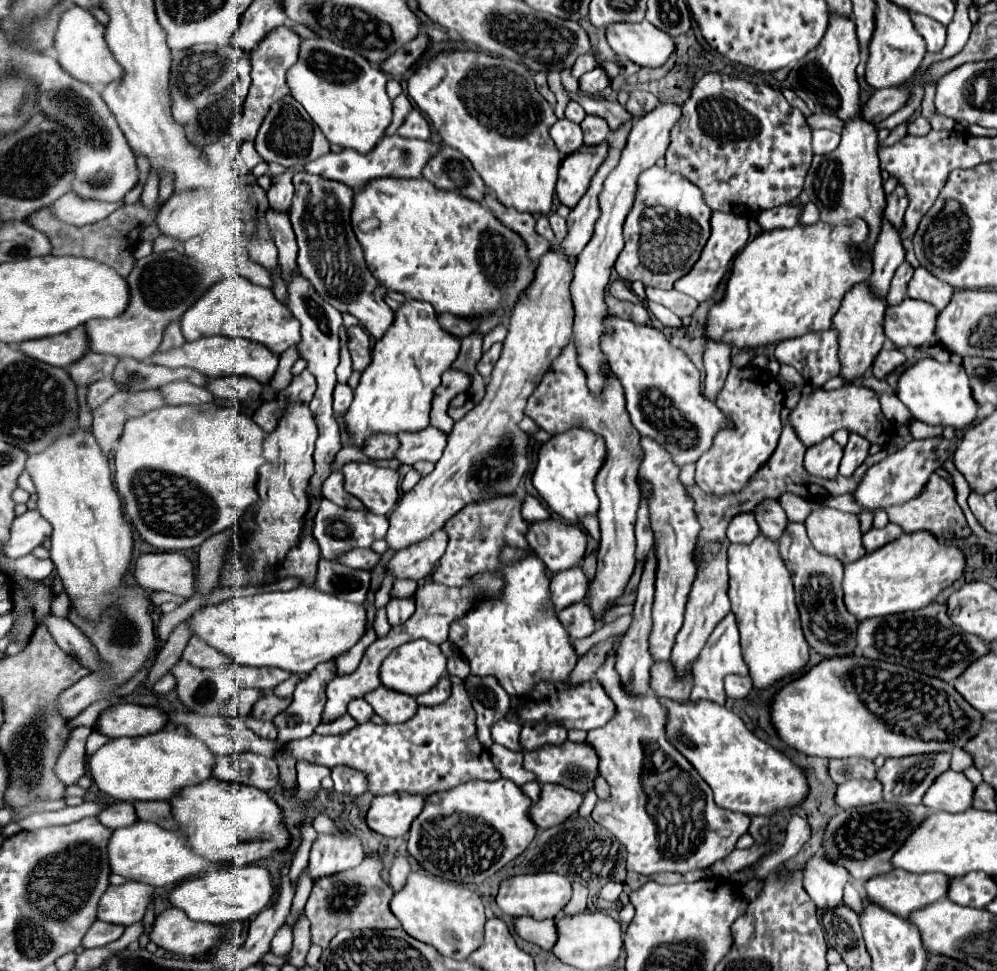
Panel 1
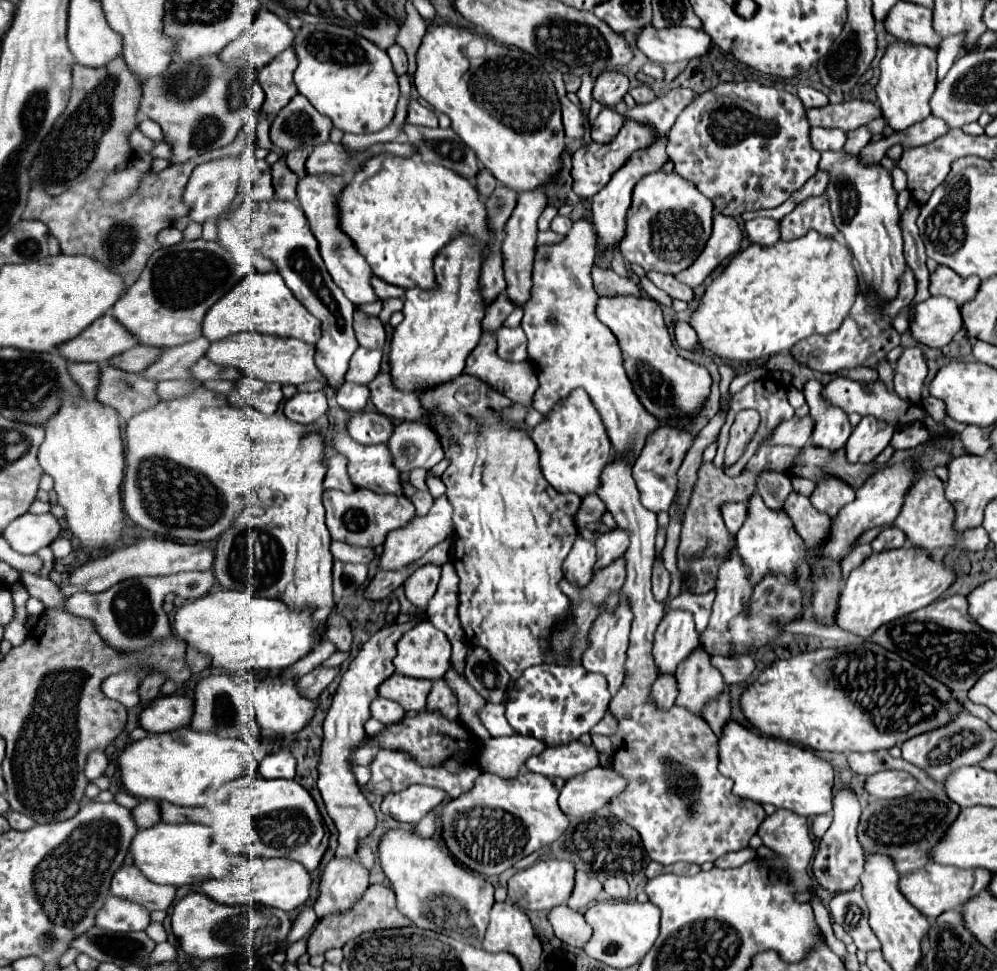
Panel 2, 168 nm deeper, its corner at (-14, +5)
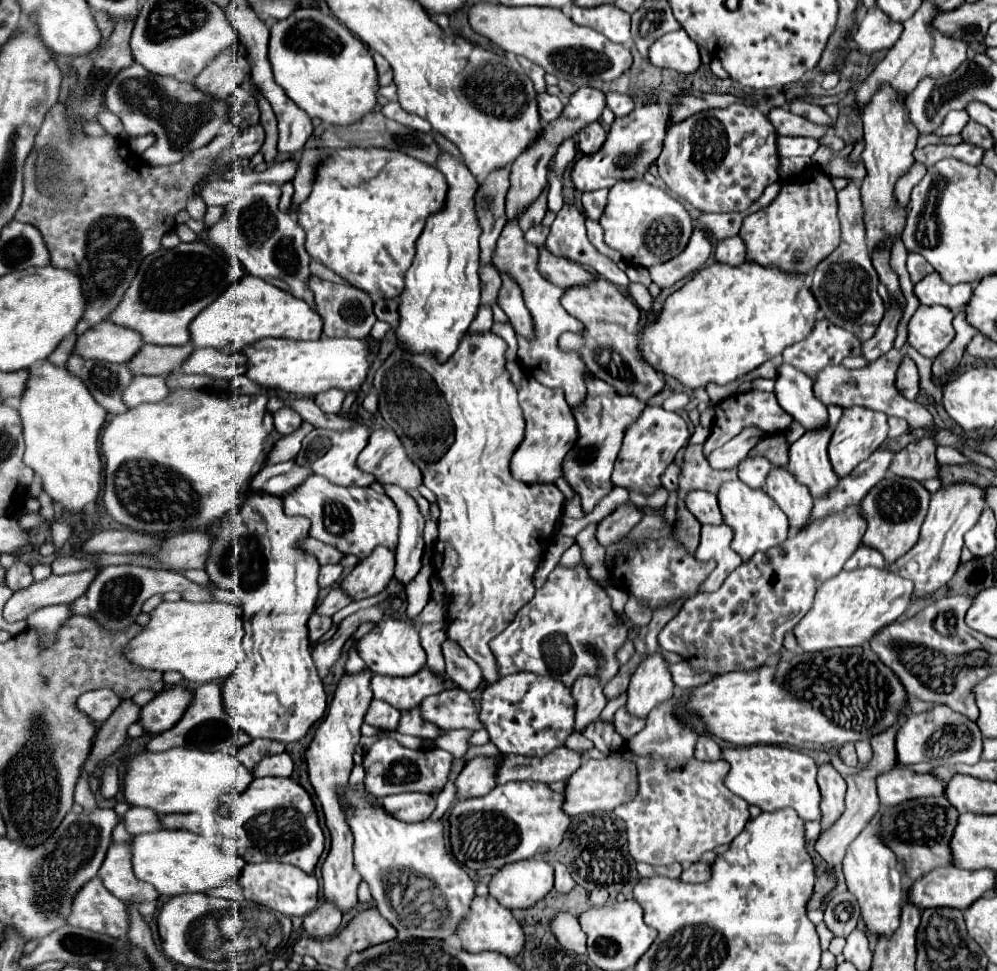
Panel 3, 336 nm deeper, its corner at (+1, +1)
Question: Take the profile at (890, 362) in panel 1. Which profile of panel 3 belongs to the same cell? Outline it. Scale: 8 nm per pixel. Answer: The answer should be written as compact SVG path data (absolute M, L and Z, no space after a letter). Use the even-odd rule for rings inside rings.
M905 355L903 363L901 363L899 371L897 371L897 389L909 401L915 401L915 397L919 393L919 373L917 373L917 365L907 355Z

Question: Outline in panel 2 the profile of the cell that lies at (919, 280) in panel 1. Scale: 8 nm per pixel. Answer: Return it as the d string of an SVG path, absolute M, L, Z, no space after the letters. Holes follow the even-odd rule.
M938 265L936 271L930 275L930 295L944 295L954 299L958 305L970 301L978 291L980 279L978 277L960 277L952 269Z

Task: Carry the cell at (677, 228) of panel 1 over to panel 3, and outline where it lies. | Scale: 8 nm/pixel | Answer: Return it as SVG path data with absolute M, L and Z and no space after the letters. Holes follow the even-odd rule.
M617 181L607 195L605 211L599 219L605 231L605 243L623 255L627 265L653 267L677 257L693 233L693 219L685 207L663 189L641 181Z

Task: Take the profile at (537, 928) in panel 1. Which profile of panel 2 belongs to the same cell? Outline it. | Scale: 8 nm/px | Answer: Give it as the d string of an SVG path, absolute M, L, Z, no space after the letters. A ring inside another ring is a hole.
M560 905L560 907L554 907L550 913L548 913L548 921L552 923L552 929L554 929L554 935L572 945L572 947L584 947L592 935L592 929L590 925L584 921L584 915L570 909L568 905Z

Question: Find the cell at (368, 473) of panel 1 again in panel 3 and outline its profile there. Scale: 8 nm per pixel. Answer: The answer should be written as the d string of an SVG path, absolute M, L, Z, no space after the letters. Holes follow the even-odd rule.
M353 423L347 431L333 431L333 429L313 429L305 439L303 439L303 447L299 451L299 455L295 457L297 465L301 467L309 467L313 473L323 475L325 479L329 479L331 483L337 485L359 485L359 487L367 487L375 481L373 475L363 473L361 469L357 469L355 461L357 455L367 447L369 441L369 427L361 425L361 423Z

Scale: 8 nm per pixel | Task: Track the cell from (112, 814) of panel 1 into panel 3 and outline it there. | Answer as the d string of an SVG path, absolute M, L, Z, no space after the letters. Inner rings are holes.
M129 807L129 811L125 813L125 827L135 837L141 833L161 829L161 821L155 811L149 811L145 807Z

